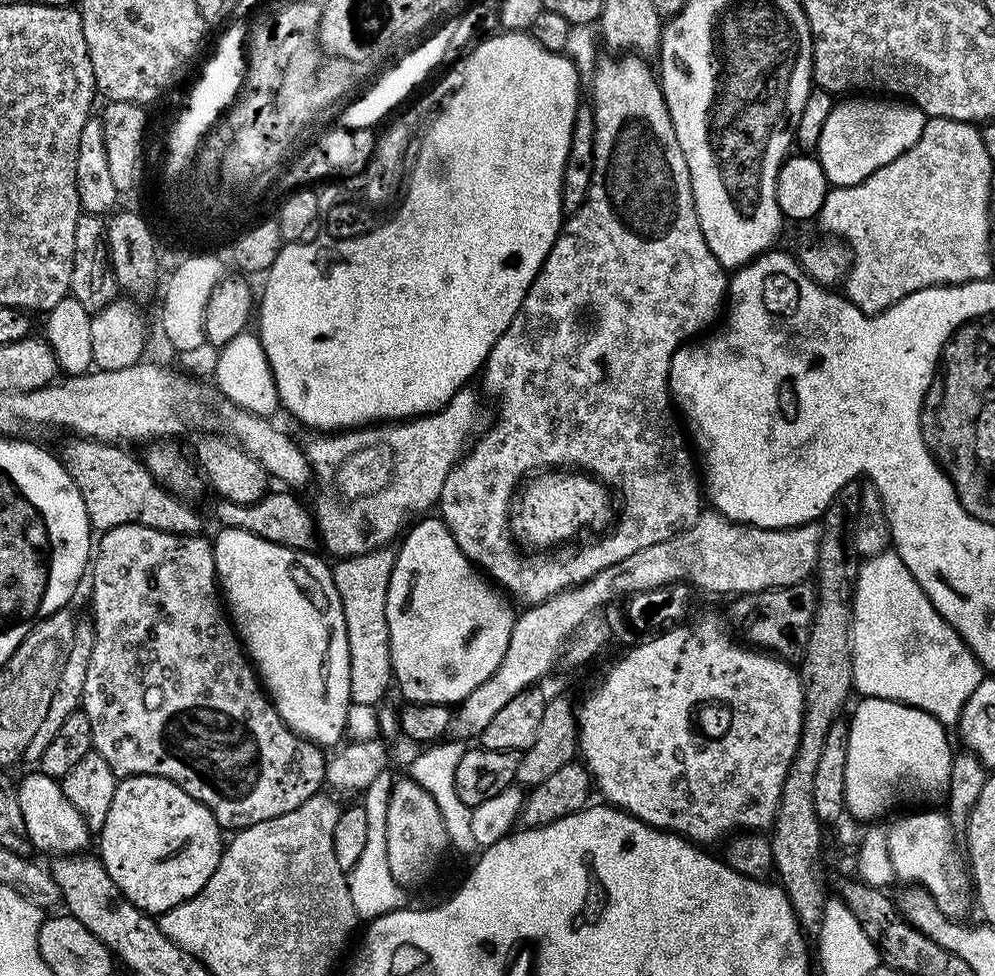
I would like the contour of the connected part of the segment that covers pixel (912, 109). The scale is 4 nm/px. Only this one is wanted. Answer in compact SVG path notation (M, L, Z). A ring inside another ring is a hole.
M844 98L841 104L833 103L830 118L826 118L820 135L820 165L829 185L838 188L861 184L874 170L886 166L886 162L894 162L898 154L918 142L918 134L924 129L924 111L911 102L891 104L888 100L856 99L860 98Z

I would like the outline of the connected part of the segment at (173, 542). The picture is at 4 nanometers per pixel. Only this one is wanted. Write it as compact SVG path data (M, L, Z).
M123 524L122 526L114 526L109 532L103 533L99 537L98 543L94 548L94 559L90 564L90 580L92 576L92 617L91 623L96 630L96 641L94 642L94 650L90 654L90 666L86 670L86 690L84 691L84 703L82 710L86 714L86 718L90 718L90 730L92 731L92 746L94 751L102 758L106 758L106 762L114 771L117 777L125 776L161 776L170 782L174 782L182 790L186 790L186 794L190 794L190 798L194 798L198 802L205 804L214 814L214 818L220 823L221 829L239 830L241 828L249 828L258 822L266 822L270 818L278 818L282 814L290 814L290 810L298 810L298 806L302 806L302 802L306 802L310 797L317 795L325 787L325 763L326 752L319 744L313 744L311 740L305 739L298 733L293 732L281 720L278 710L272 703L268 692L262 687L261 681L258 679L257 670L253 665L249 655L245 652L245 647L241 643L240 637L233 625L233 622L226 615L225 609L222 607L222 591L217 581L215 568L215 554L213 552L213 541L211 539L203 540L203 535L179 536L178 534L170 534L162 530L154 530L145 524Z

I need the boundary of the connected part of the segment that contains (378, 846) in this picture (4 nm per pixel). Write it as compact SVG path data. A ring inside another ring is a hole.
M375 791L363 793L362 803L366 810L366 819L369 830L366 834L366 850L362 850L362 858L358 858L355 868L348 876L348 889L356 907L357 917L375 918L405 907L405 889L395 880L387 862L387 795L375 796Z

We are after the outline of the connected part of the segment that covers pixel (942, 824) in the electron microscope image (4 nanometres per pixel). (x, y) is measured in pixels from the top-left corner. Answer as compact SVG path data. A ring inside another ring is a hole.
M912 812L909 816L897 815L888 828L886 847L897 881L910 880L913 885L928 891L942 914L960 918L970 904L970 876L965 861L956 853L952 841L954 829L947 815L940 812ZM961 860L961 861L960 861Z

